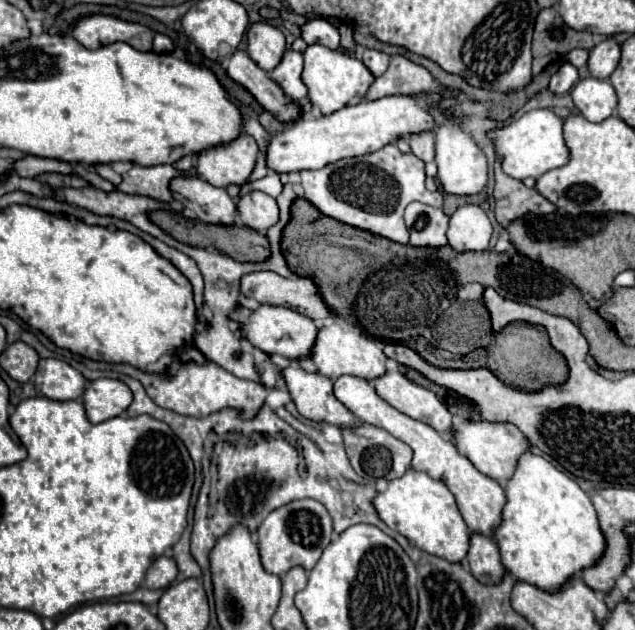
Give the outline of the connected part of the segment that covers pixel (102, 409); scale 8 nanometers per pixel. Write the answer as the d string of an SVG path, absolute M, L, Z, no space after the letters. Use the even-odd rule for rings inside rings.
M99 378L91 382L83 394L85 412L93 424L101 424L109 418L125 414L131 402L131 390L121 380L113 378Z

